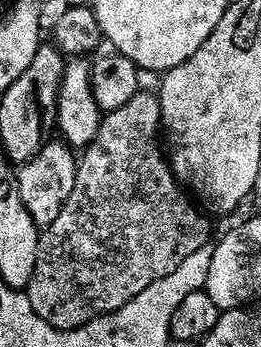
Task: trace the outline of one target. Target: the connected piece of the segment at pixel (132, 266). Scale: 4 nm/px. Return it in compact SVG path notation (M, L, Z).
M140 92L136 96L132 96L132 100L128 100L128 104L124 104L124 108L103 117L102 127L96 140L91 146L86 147L81 155L76 188L72 192L64 212L60 212L60 220L56 220L56 224L45 227L44 233L41 235L36 272L28 287L29 309L39 314L43 322L52 324L53 330L78 330L82 326L88 325L92 320L103 318L105 314L116 313L120 308L124 308L124 304L136 300L136 296L140 296L140 292L144 292L144 288L162 282L164 276L172 276L172 272L176 272L176 268L180 268L180 264L184 264L184 260L188 260L188 256L193 256L195 252L200 252L200 248L211 245L209 220L190 203L191 195L175 178L171 163L164 157L164 150L162 154L163 134L161 97L157 93Z

